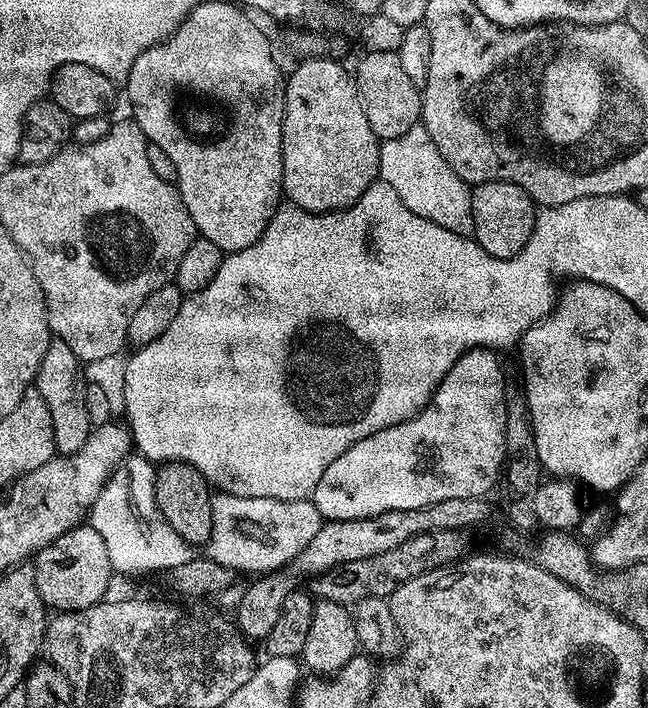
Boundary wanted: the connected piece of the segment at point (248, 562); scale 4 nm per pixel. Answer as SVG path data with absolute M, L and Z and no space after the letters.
M224 494L214 504L214 531L208 539L206 552L236 574L275 572L306 548L310 538L318 534L321 523L320 511L311 499L242 498Z

